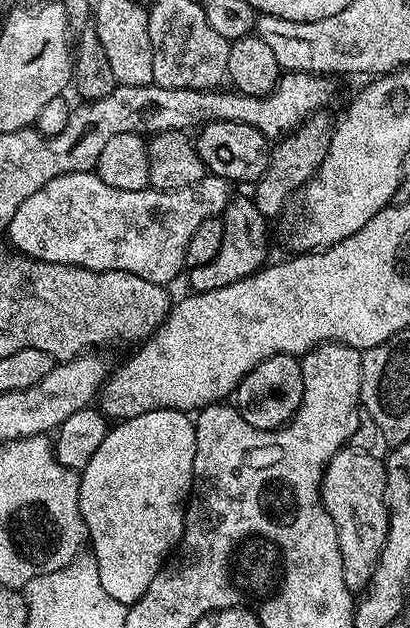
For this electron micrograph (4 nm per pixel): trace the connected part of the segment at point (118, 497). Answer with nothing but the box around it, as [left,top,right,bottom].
[79,409,195,605]

